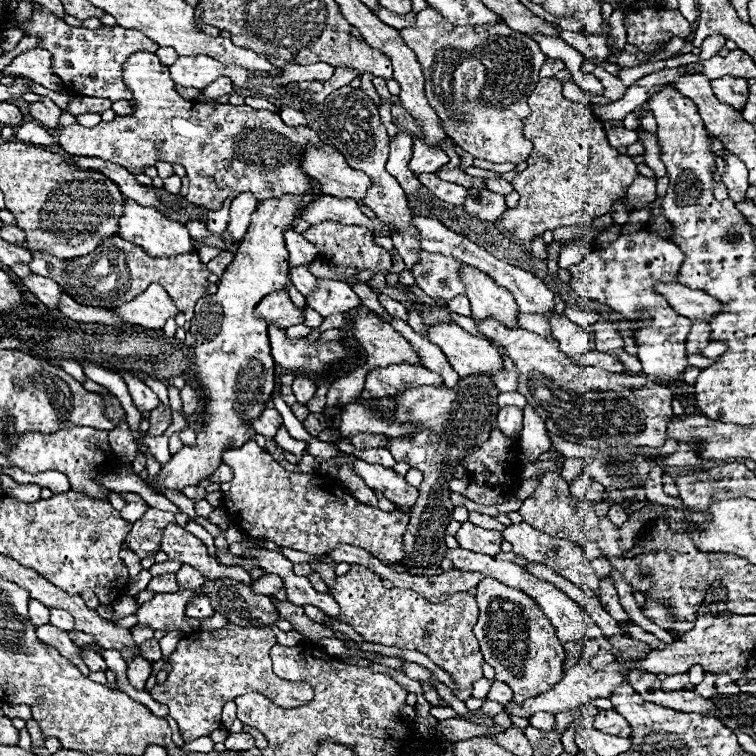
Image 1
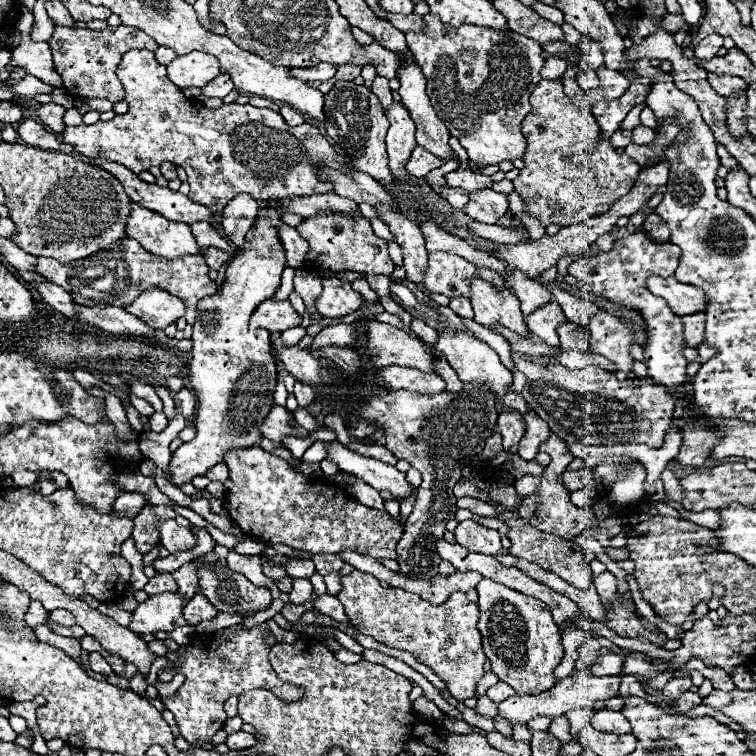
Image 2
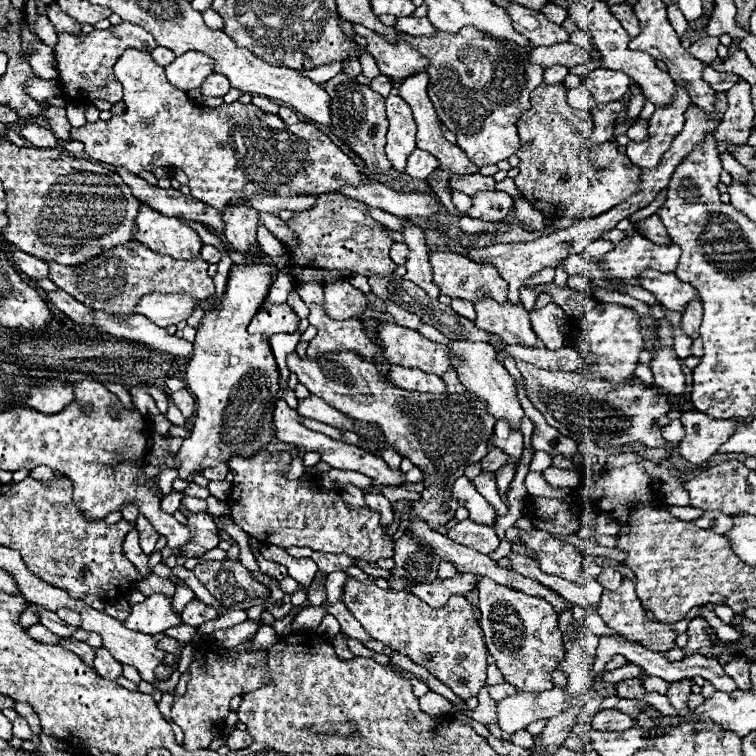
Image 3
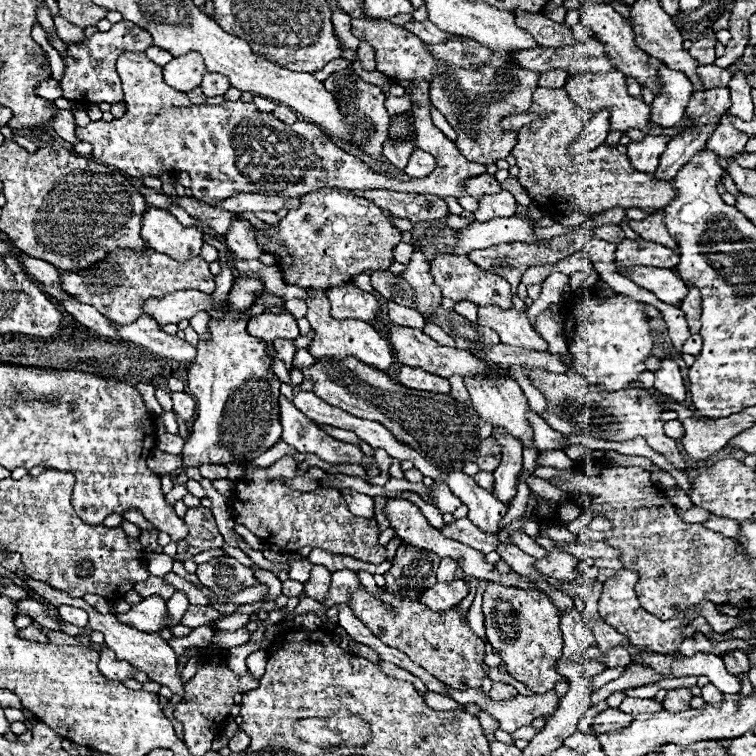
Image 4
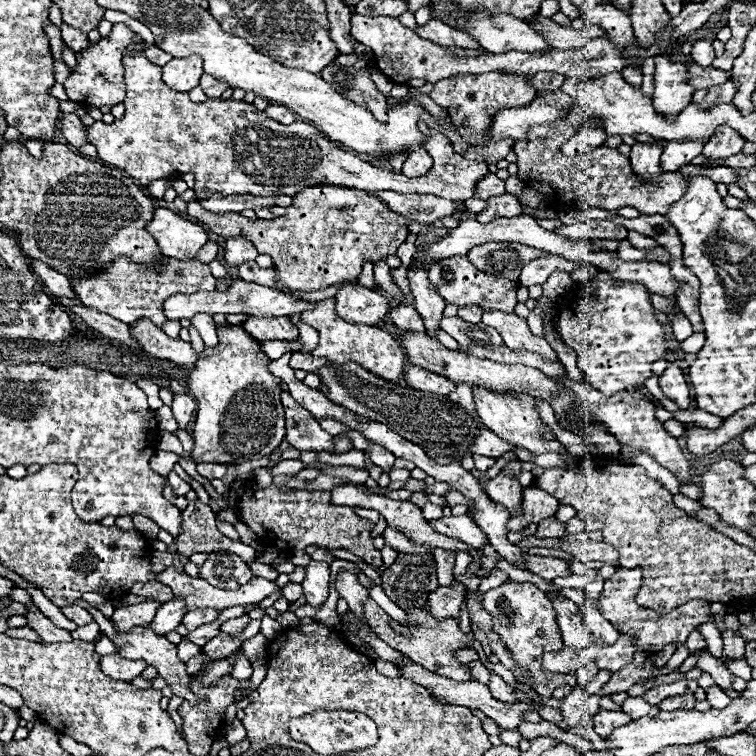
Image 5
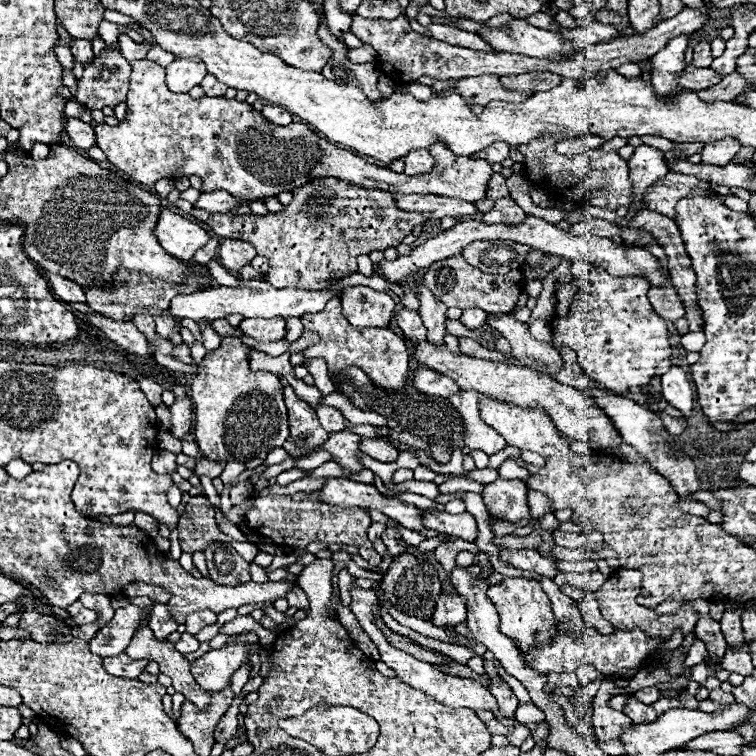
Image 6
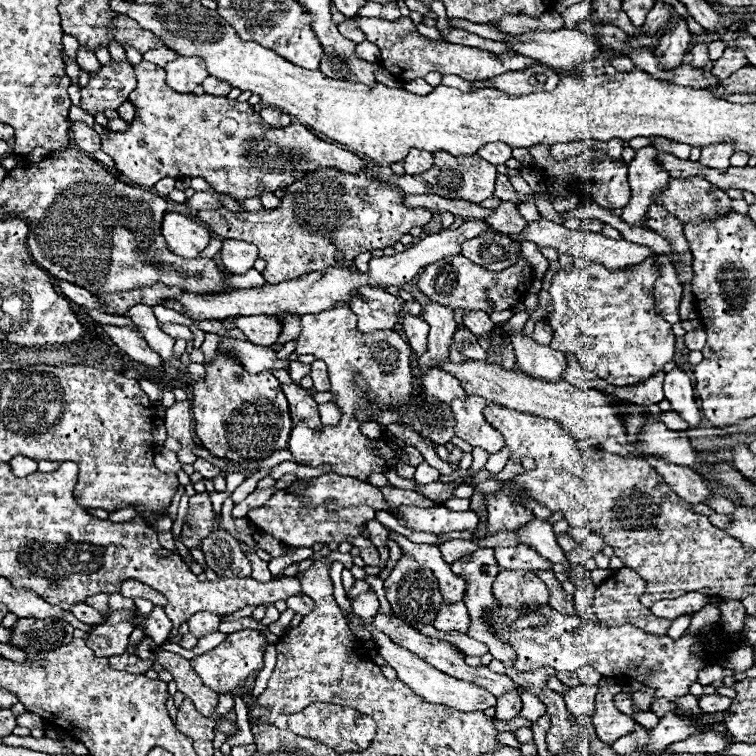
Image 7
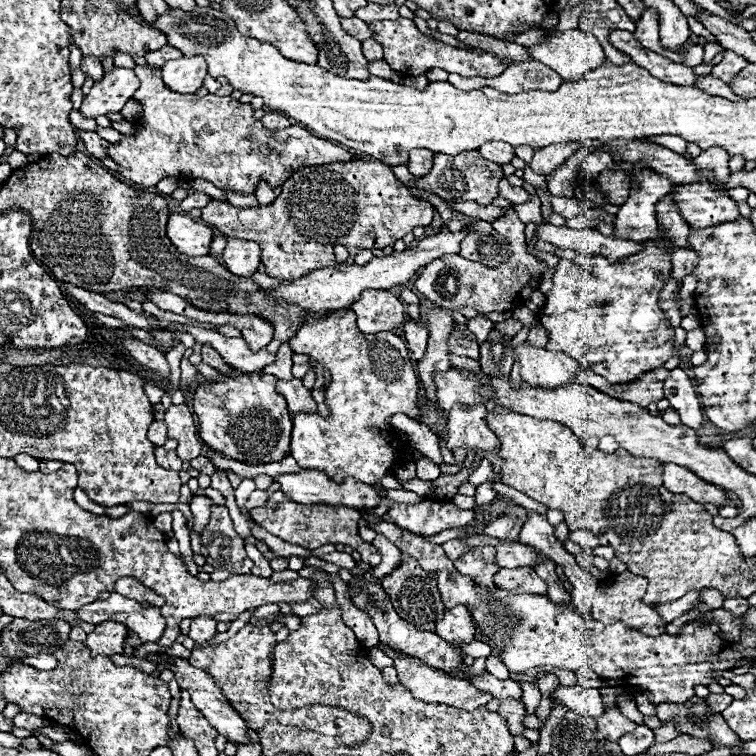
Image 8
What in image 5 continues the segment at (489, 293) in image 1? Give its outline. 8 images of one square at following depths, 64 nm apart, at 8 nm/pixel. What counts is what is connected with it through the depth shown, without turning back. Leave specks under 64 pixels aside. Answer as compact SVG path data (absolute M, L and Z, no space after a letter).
M484 312L482 322L486 326L492 326L500 332L504 338L504 344L512 350L530 350L536 354L542 354L548 360L556 360L556 352L550 348L550 344L544 338L538 338L530 334L528 324L524 318L518 318L516 314L506 314L506 312Z

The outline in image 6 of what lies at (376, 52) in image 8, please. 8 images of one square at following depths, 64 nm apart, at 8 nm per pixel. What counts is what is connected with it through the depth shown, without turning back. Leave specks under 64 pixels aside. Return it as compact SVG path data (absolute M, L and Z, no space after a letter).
M362 44L362 48L350 50L352 62L376 62L376 50L370 44Z

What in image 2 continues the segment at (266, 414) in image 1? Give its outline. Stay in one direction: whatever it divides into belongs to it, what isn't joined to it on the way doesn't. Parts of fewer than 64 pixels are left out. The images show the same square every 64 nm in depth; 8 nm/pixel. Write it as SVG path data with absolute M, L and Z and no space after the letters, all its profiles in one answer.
M272 406L268 418L264 420L264 424L260 426L264 438L270 438L274 442L282 442L284 438L288 436L294 436L294 438L304 438L296 428L290 426L290 420L292 420L292 414L282 408L282 406Z

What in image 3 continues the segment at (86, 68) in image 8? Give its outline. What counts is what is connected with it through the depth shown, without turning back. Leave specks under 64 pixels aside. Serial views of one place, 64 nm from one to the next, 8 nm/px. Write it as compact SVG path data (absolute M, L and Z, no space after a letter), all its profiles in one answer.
M52 2L48 6L48 18L50 22L56 26L58 32L70 32L70 34L80 34L80 24L74 22L70 16L66 16L56 2Z

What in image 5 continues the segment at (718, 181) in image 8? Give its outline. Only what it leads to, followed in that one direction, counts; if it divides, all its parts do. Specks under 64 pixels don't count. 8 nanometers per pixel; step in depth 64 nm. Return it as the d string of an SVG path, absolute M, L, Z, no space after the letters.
M720 126L718 134L714 134L714 138L710 138L702 150L702 154L706 156L708 162L714 160L726 160L738 152L742 152L742 136L738 136L734 130L730 130L728 126Z

